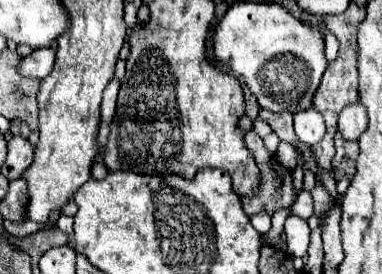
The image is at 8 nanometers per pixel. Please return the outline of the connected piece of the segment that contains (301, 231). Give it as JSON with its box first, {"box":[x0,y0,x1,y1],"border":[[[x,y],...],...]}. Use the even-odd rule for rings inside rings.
{"box":[285,216,309,258],"border":[[[289,216],[285,222],[285,234],[287,234],[287,252],[291,256],[303,258],[309,248],[309,226],[307,220],[299,216]]]}

